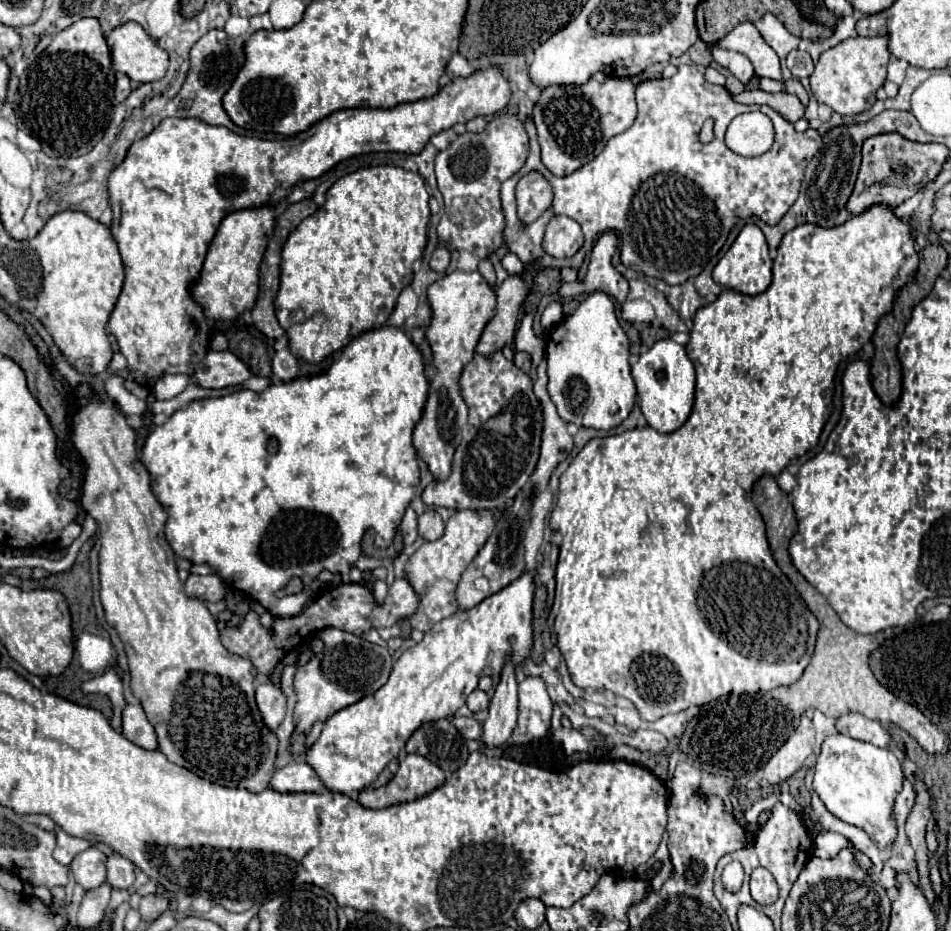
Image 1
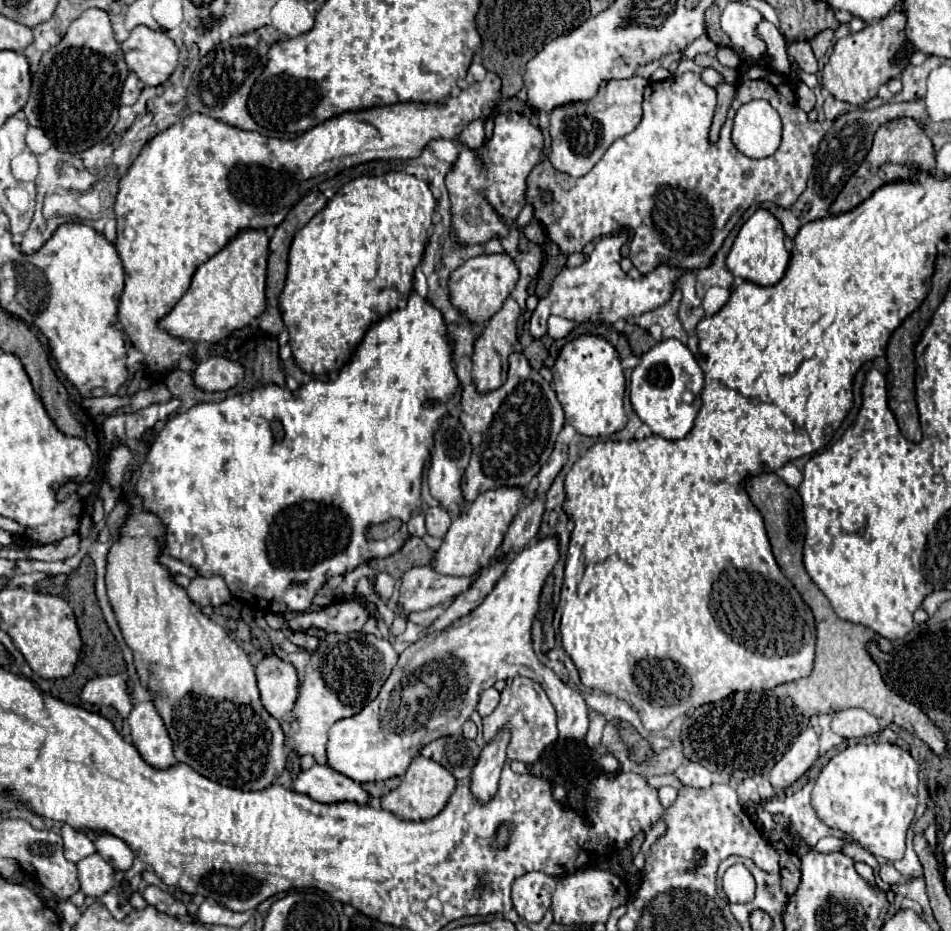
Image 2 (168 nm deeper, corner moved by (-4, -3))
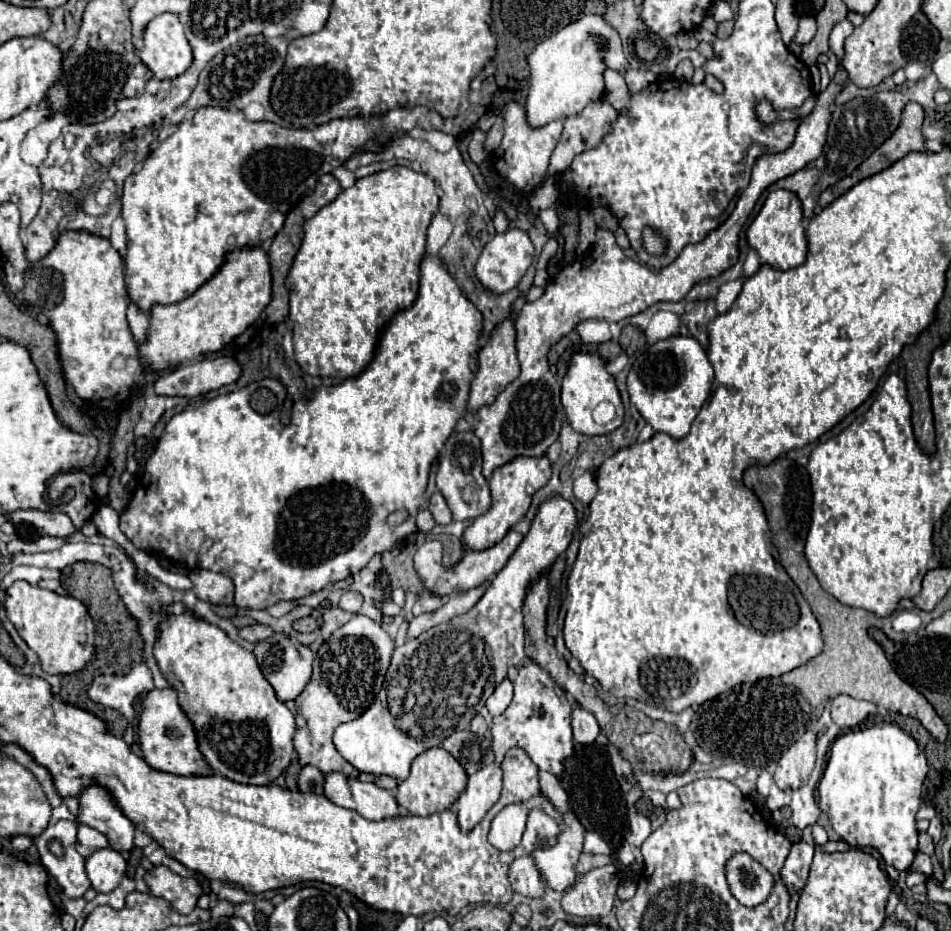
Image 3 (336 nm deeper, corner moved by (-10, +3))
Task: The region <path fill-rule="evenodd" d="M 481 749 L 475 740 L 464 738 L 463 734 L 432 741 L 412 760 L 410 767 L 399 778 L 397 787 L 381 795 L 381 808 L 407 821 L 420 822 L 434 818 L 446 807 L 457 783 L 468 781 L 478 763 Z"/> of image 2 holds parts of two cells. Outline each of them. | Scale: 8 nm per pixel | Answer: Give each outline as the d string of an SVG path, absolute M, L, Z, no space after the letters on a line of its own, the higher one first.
M461 734L434 740L424 746L419 755L444 765L458 782L464 782L472 775L472 770L480 758L481 749L475 740L466 739Z
M418 755L412 760L404 775L399 778L397 787L391 792L381 795L381 808L387 812L392 812L402 820L413 822L430 820L446 807L457 783L457 778L448 772L444 765Z

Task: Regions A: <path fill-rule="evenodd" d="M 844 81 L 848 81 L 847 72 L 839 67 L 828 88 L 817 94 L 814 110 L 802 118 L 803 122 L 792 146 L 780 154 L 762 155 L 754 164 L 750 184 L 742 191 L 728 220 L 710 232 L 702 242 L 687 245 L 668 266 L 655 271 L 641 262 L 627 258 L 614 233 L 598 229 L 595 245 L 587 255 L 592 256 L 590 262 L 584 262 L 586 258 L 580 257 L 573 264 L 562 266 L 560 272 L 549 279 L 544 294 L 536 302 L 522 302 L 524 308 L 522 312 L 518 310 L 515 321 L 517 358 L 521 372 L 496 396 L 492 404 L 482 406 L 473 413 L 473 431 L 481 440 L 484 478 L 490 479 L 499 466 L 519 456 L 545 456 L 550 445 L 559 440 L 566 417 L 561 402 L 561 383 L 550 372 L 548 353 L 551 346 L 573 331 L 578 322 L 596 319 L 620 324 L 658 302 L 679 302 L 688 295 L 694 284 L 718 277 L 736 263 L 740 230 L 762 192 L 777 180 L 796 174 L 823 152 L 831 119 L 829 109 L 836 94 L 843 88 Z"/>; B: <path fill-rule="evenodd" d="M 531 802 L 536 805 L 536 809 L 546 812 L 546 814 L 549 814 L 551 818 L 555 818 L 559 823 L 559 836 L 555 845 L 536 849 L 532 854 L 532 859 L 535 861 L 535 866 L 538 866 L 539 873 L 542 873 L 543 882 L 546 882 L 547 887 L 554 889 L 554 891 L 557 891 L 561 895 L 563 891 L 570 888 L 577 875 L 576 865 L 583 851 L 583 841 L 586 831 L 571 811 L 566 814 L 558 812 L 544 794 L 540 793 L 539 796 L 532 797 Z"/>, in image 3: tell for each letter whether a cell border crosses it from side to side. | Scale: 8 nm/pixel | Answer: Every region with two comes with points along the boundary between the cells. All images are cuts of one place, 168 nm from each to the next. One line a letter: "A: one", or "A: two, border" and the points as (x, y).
A: one
B: one

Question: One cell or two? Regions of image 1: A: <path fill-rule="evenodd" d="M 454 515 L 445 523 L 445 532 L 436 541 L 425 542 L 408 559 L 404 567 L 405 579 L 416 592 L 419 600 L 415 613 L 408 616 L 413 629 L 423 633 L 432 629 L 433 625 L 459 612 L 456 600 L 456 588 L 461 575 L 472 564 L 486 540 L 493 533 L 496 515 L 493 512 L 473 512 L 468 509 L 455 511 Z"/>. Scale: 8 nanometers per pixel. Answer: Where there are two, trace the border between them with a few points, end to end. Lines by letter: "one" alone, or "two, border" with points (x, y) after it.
A: one

